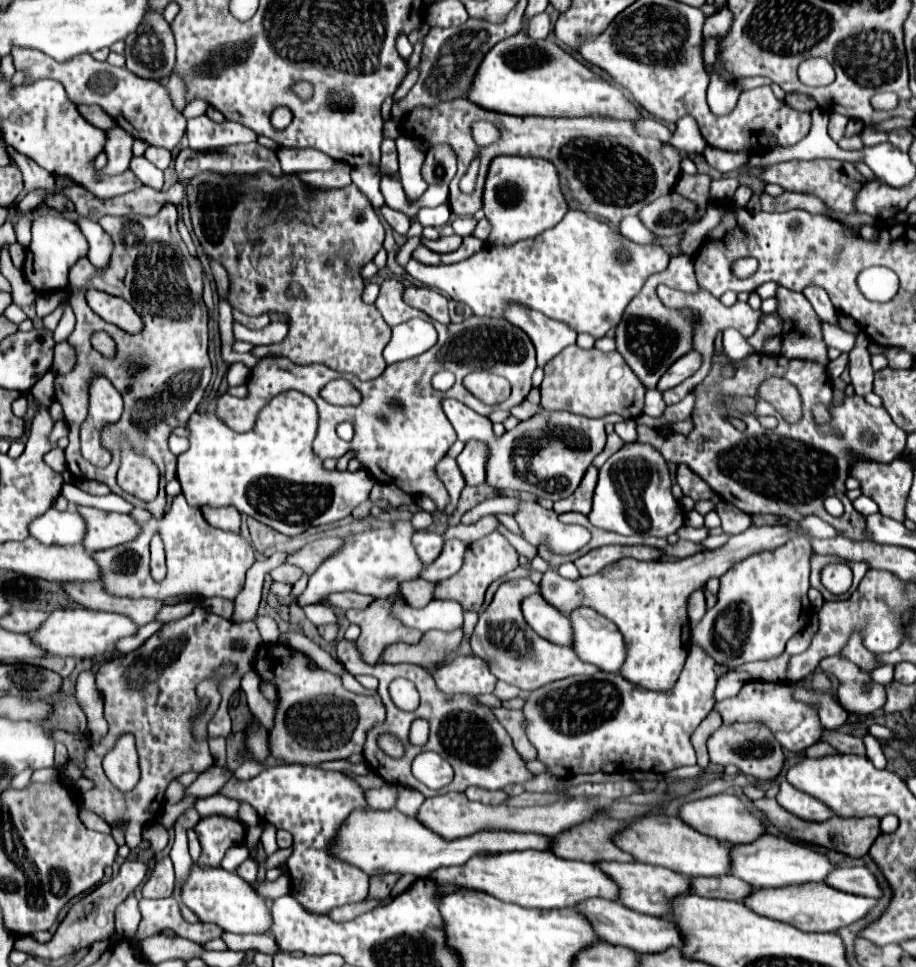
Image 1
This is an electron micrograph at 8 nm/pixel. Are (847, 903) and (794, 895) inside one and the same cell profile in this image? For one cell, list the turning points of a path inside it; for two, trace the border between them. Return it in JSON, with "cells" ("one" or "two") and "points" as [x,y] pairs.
{"cells":"one","points":[[821,903]]}

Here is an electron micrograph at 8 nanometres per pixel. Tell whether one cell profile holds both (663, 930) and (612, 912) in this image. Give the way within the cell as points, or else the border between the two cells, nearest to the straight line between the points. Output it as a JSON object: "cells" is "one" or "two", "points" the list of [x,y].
{"cells":"one","points":[[641,941]]}

